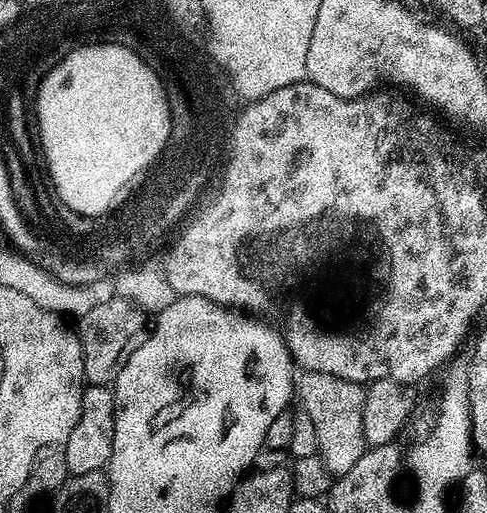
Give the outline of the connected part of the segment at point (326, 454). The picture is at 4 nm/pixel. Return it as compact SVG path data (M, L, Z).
M304 371L301 376L300 387L298 383L299 406L314 423L314 434L318 437L316 454L320 456L329 475L339 477L350 473L351 467L366 449L362 433L365 388L354 381L346 381L321 371Z

